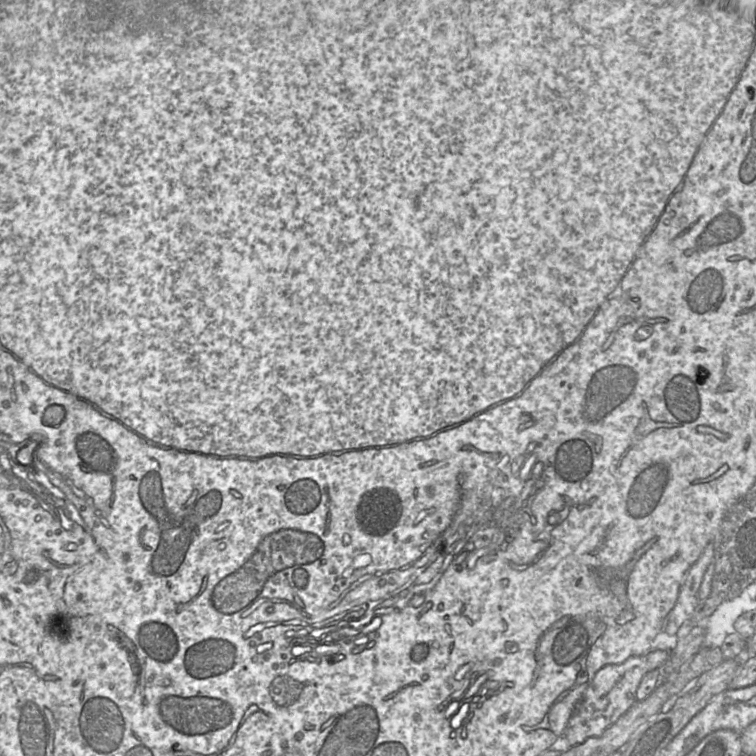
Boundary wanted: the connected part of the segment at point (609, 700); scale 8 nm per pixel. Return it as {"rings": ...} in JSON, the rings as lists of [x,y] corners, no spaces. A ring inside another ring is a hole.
{"rings":[[[655,650],[633,656],[618,665],[607,665],[595,674],[571,718],[564,736],[572,746],[579,745],[591,737],[598,737],[626,713],[636,702],[636,691],[642,678],[649,672],[661,669],[670,658],[669,651]]]}

